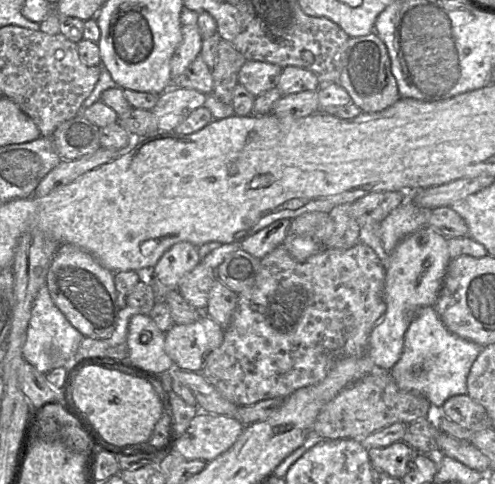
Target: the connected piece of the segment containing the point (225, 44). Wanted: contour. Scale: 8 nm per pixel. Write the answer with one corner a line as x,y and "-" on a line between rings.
221,39
217,49
217,62
213,68
213,94
223,103
231,104
238,74
247,61
230,42

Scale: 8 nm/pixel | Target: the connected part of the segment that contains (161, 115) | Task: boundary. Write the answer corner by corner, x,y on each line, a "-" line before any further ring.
172,86
159,95
152,112
157,120
157,130
173,132
177,125
193,110
203,106
206,94
195,89

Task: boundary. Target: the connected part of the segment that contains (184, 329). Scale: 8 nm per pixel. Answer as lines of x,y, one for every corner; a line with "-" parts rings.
204,314
194,323
186,325
175,324
165,333
165,352
172,359
175,369
201,372
206,357
223,342
224,329

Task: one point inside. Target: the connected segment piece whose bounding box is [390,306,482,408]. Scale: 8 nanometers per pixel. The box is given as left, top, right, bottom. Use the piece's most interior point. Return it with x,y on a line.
435,363

